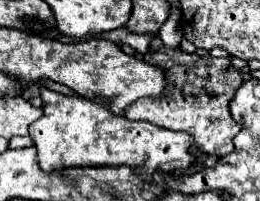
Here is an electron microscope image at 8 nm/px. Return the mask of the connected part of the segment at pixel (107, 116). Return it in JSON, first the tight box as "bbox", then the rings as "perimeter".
{"bbox":[29,86,193,178],"perimeter":[[[45,86],[41,88],[41,98],[43,98],[43,116],[29,126],[29,136],[37,148],[39,166],[45,172],[63,172],[67,168],[77,166],[133,166],[133,170],[137,170],[141,178],[153,178],[155,172],[183,170],[193,162],[193,156],[189,154],[193,140],[185,132],[171,132],[167,128],[149,122],[133,122],[125,116],[115,116],[109,110],[109,102],[99,98],[65,96]]]}

